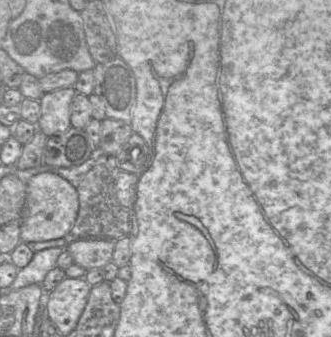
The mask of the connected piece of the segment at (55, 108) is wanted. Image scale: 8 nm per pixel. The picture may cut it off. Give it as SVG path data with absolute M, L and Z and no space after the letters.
M74 87L43 93L38 100L41 114L37 129L48 137L67 131L71 127L70 107L75 94Z

